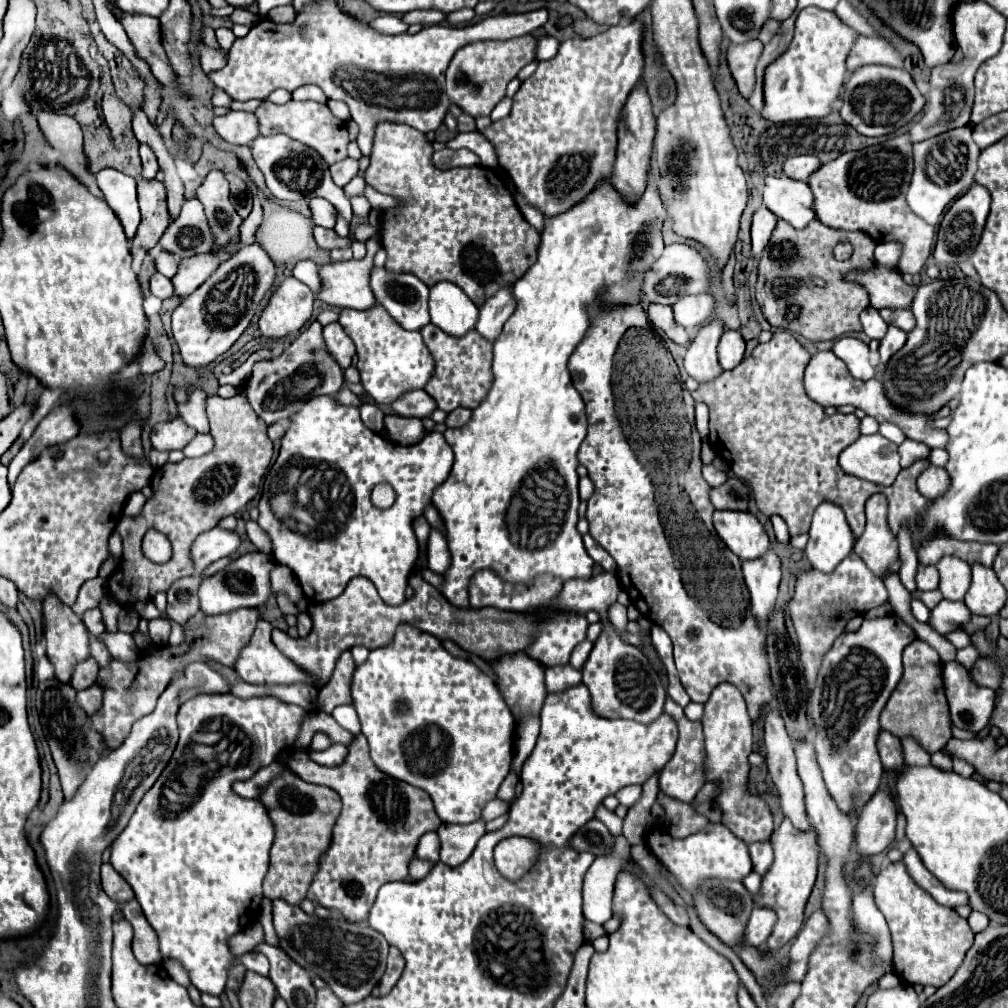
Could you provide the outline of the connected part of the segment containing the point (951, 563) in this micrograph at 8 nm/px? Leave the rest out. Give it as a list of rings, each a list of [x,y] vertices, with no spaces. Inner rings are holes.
[[[944,556],[936,564],[940,572],[940,586],[938,590],[946,600],[962,600],[970,586],[970,566],[956,558],[956,556]]]

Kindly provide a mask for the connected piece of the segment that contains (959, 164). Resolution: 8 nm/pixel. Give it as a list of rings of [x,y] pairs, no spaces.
[[[962,126],[914,144],[912,152],[914,152],[914,172],[906,200],[912,212],[916,212],[928,224],[936,226],[942,220],[946,206],[958,196],[962,196],[966,190],[970,190],[970,186],[974,184],[980,148],[972,140],[972,128]]]

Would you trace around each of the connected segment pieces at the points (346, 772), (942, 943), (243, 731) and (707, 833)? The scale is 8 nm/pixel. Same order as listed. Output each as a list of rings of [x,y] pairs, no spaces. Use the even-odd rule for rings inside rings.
[[[362,734],[348,744],[346,760],[336,768],[326,768],[308,758],[306,752],[294,752],[288,768],[304,782],[336,790],[342,798],[342,812],[332,828],[328,850],[320,856],[320,870],[308,888],[308,900],[328,910],[338,910],[350,922],[364,922],[382,884],[404,880],[408,864],[414,858],[416,844],[424,832],[440,828],[430,796],[406,782],[380,772],[370,760],[368,742]]]
[[[890,862],[884,866],[874,882],[874,898],[882,914],[886,916],[892,944],[894,966],[900,980],[908,984],[932,984],[944,986],[958,966],[962,964],[968,948],[972,946],[974,932],[968,922],[956,914],[956,910],[940,906],[928,892],[924,892],[908,874],[904,862]]]
[[[200,694],[200,696],[194,696],[194,698],[192,698],[192,700],[188,700],[188,702],[186,702],[186,704],[182,704],[182,706],[180,706],[180,710],[178,710],[178,728],[180,728],[180,740],[178,740],[178,746],[176,746],[176,750],[174,750],[174,756],[172,756],[172,760],[170,760],[170,762],[168,762],[168,766],[166,766],[166,768],[164,768],[164,772],[162,772],[162,774],[160,774],[160,778],[158,778],[158,780],[156,780],[156,784],[154,784],[154,786],[152,786],[152,788],[150,788],[150,790],[148,790],[148,792],[146,792],[146,794],[144,794],[144,798],[142,798],[142,800],[140,800],[140,804],[138,804],[138,806],[136,806],[136,810],[134,810],[134,814],[132,814],[132,818],[130,818],[130,822],[128,822],[128,824],[126,824],[126,828],[124,828],[124,830],[122,830],[122,832],[120,832],[120,836],[118,836],[118,838],[116,838],[116,840],[114,840],[114,842],[112,842],[112,846],[110,846],[110,864],[112,864],[112,866],[114,866],[114,870],[116,870],[116,872],[118,872],[118,874],[120,874],[120,876],[122,876],[122,878],[124,878],[124,880],[126,880],[126,882],[128,882],[128,884],[130,884],[130,886],[132,886],[132,890],[134,890],[134,896],[136,896],[136,900],[138,900],[138,904],[140,904],[140,908],[142,908],[142,912],[144,912],[144,916],[146,916],[146,920],[148,920],[148,924],[150,924],[150,926],[152,926],[152,928],[154,928],[154,932],[156,932],[156,936],[158,936],[158,942],[160,942],[160,954],[162,954],[162,958],[164,958],[164,960],[166,960],[166,958],[170,958],[170,960],[176,960],[176,962],[180,962],[180,964],[182,964],[182,966],[184,966],[184,970],[186,970],[186,972],[188,972],[188,978],[190,978],[190,982],[192,982],[192,984],[194,984],[194,986],[196,986],[196,988],[198,988],[198,990],[200,990],[200,992],[206,992],[206,994],[212,994],[212,996],[220,996],[220,994],[222,994],[222,992],[224,992],[224,988],[226,988],[226,976],[228,976],[228,968],[230,968],[230,964],[232,964],[232,960],[238,960],[238,958],[236,958],[236,956],[234,956],[234,954],[232,954],[232,952],[230,952],[230,948],[228,948],[228,944],[226,944],[226,938],[228,938],[228,936],[232,936],[232,934],[236,934],[236,932],[240,932],[240,930],[242,930],[242,928],[244,928],[244,926],[248,926],[248,924],[250,924],[250,922],[252,922],[252,920],[256,920],[256,918],[258,918],[258,912],[260,912],[260,908],[258,908],[258,906],[260,906],[260,898],[262,898],[262,880],[264,880],[264,876],[266,876],[266,872],[268,872],[268,854],[270,854],[270,848],[272,848],[272,840],[274,840],[274,830],[272,830],[272,820],[270,820],[270,818],[268,818],[268,814],[266,814],[266,808],[264,808],[264,806],[262,806],[262,802],[260,802],[260,800],[244,800],[244,798],[240,798],[240,796],[238,796],[238,794],[234,794],[234,792],[232,792],[232,784],[234,784],[234,782],[236,782],[236,780],[248,780],[248,778],[252,778],[252,776],[254,776],[254,774],[256,774],[256,772],[258,772],[258,770],[260,770],[260,768],[264,768],[264,766],[268,766],[268,764],[272,764],[272,762],[274,762],[274,760],[276,760],[276,756],[278,756],[278,754],[280,754],[280,752],[284,752],[284,750],[290,750],[290,752],[292,752],[292,748],[294,748],[294,740],[296,740],[296,734],[298,734],[298,730],[300,730],[300,722],[302,722],[302,718],[304,718],[304,710],[302,710],[302,708],[298,708],[298,706],[292,706],[292,704],[282,704],[282,702],[278,702],[278,700],[276,700],[276,698],[272,698],[272,696],[264,696],[264,698],[246,698],[246,700],[242,700],[242,698],[238,698],[238,696],[234,696],[234,694],[216,694],[216,696],[208,696],[208,694]],[[184,758],[188,758],[188,760],[192,760],[192,758],[194,758],[194,760],[196,760],[196,764],[194,764],[194,770],[192,770],[192,772],[186,772],[186,770],[184,770],[184,764],[182,764],[182,762],[184,762]]]
[[[708,824],[704,830],[700,830],[698,834],[690,834],[684,840],[672,840],[666,827],[657,826],[648,832],[646,841],[656,858],[666,864],[676,880],[690,892],[694,892],[706,878],[742,880],[752,872],[748,846],[722,824]]]

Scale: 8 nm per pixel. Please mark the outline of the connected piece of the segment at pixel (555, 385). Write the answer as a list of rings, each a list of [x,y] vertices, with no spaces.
[[[610,182],[608,184],[600,184],[592,194],[588,194],[586,200],[582,200],[578,206],[570,208],[568,212],[564,212],[560,216],[554,216],[554,218],[546,218],[544,232],[542,232],[542,242],[540,242],[540,248],[538,248],[538,260],[512,286],[512,292],[514,292],[514,296],[518,300],[518,308],[508,318],[508,322],[502,328],[502,334],[494,342],[494,360],[492,360],[492,376],[494,376],[494,380],[492,380],[492,388],[486,394],[486,398],[480,402],[480,406],[472,410],[472,418],[470,418],[468,424],[464,424],[462,428],[452,428],[452,430],[448,428],[444,432],[446,442],[454,450],[454,466],[452,466],[450,476],[434,490],[432,504],[436,506],[436,510],[440,512],[442,520],[446,522],[446,542],[448,542],[448,550],[450,550],[450,566],[448,566],[448,570],[442,576],[444,580],[442,580],[440,592],[444,594],[444,598],[450,600],[452,606],[456,606],[456,608],[470,608],[468,606],[468,582],[482,568],[492,568],[505,582],[513,584],[529,584],[538,574],[544,574],[544,572],[546,574],[554,574],[558,578],[562,578],[564,582],[572,580],[572,578],[590,578],[592,576],[594,560],[588,556],[588,552],[586,552],[586,548],[582,544],[582,534],[576,530],[578,504],[580,504],[580,498],[578,498],[578,474],[576,474],[576,468],[578,468],[576,452],[578,452],[582,440],[586,438],[588,424],[586,424],[586,412],[584,412],[582,396],[572,386],[572,380],[570,380],[566,364],[568,364],[568,358],[574,352],[576,344],[584,338],[584,334],[588,330],[590,316],[588,316],[588,312],[584,308],[590,302],[594,304],[596,298],[600,298],[600,294],[598,294],[600,288],[606,288],[606,294],[602,296],[602,300],[606,300],[608,306],[610,304],[640,304],[644,270],[650,264],[654,264],[660,258],[662,250],[664,250],[662,232],[660,232],[664,218],[666,218],[666,210],[664,210],[664,204],[662,204],[662,200],[658,196],[656,186],[648,186],[646,192],[642,194],[642,198],[636,204],[628,204],[612,188]]]

